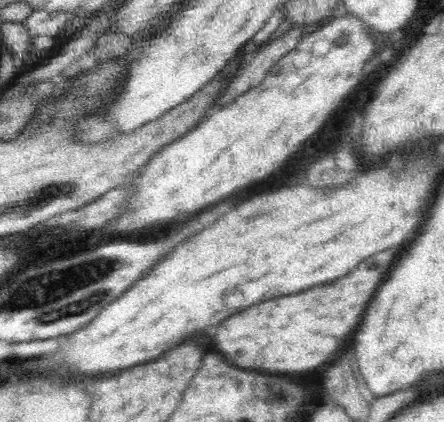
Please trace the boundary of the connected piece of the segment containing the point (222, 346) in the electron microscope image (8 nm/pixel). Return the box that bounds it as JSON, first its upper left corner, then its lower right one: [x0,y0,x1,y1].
[208,241,408,373]

